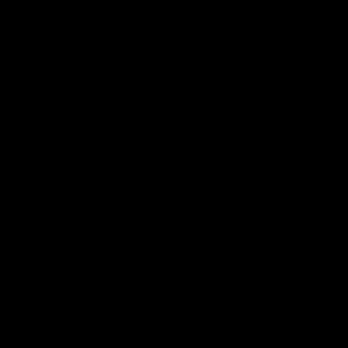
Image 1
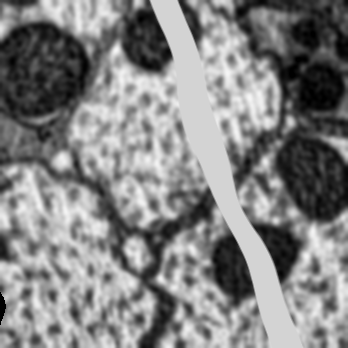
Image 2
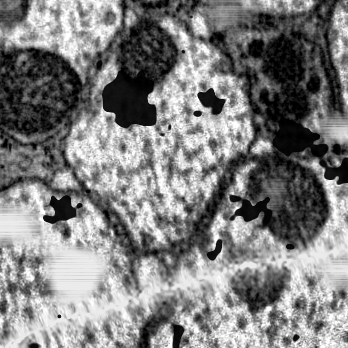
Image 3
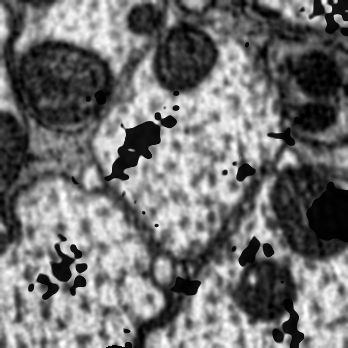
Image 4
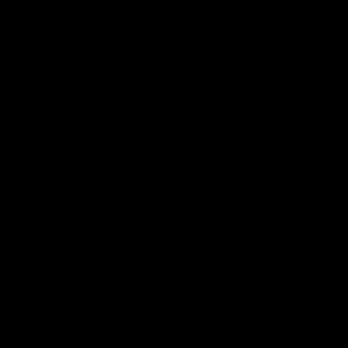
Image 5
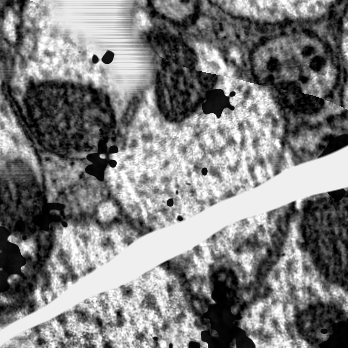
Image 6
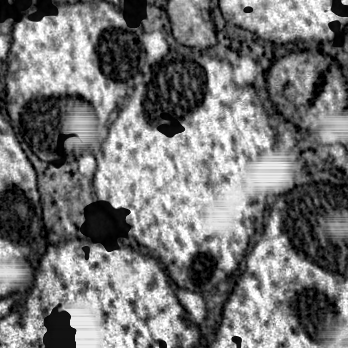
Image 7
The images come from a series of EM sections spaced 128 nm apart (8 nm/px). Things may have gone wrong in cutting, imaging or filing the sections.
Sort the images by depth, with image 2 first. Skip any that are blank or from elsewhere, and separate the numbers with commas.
2, 3, 4, 6, 7

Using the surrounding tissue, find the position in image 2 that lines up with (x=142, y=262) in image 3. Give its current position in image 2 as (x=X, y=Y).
(x=135, y=256)

